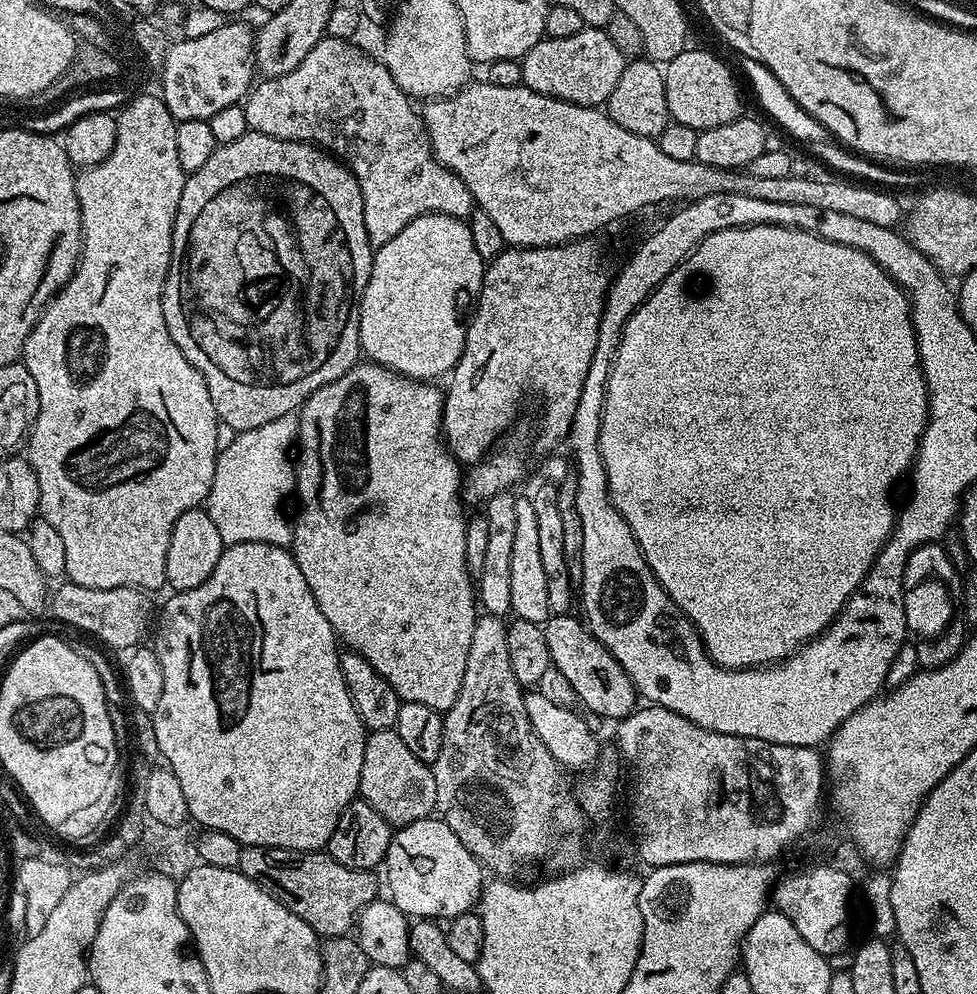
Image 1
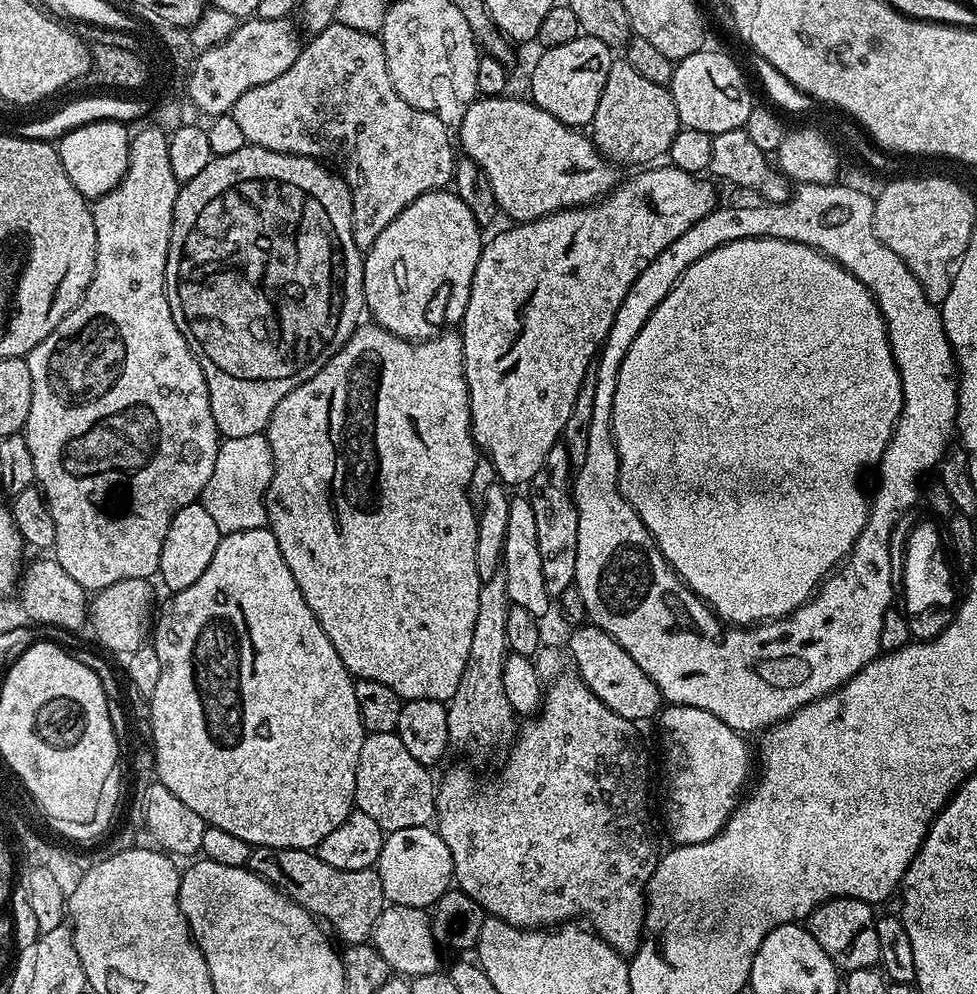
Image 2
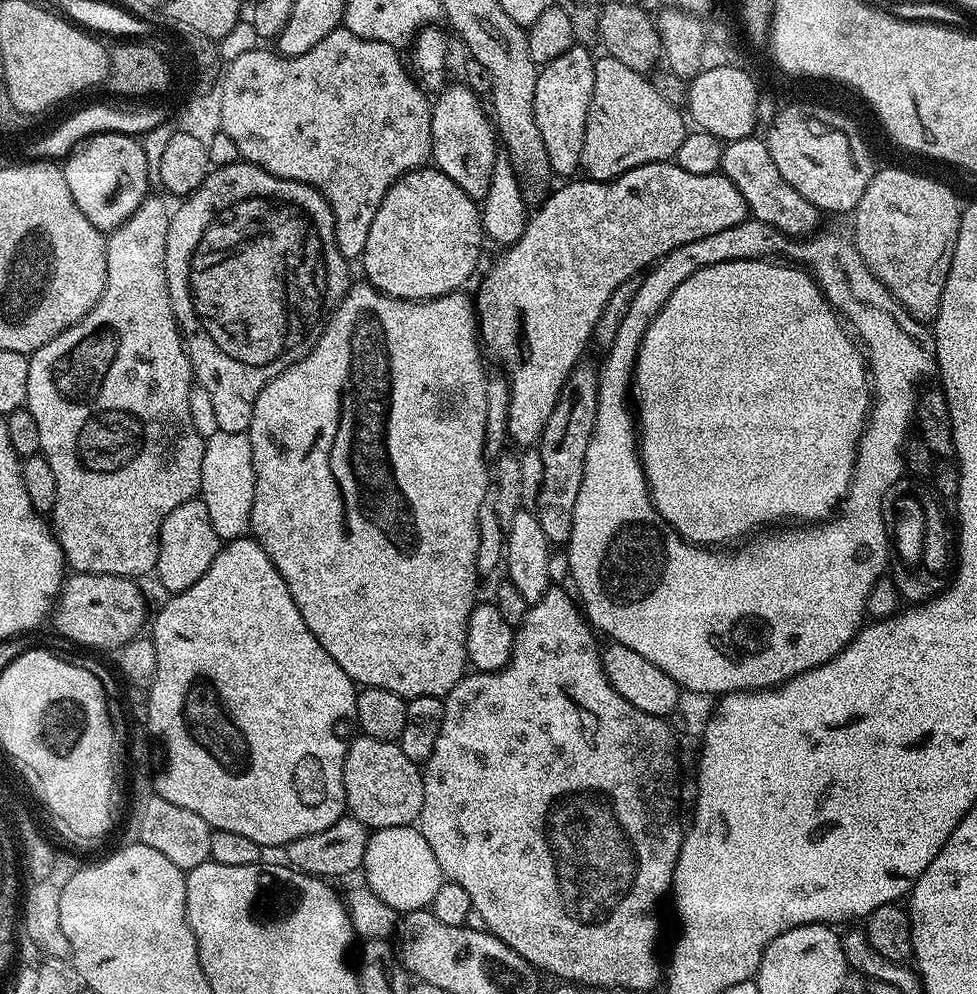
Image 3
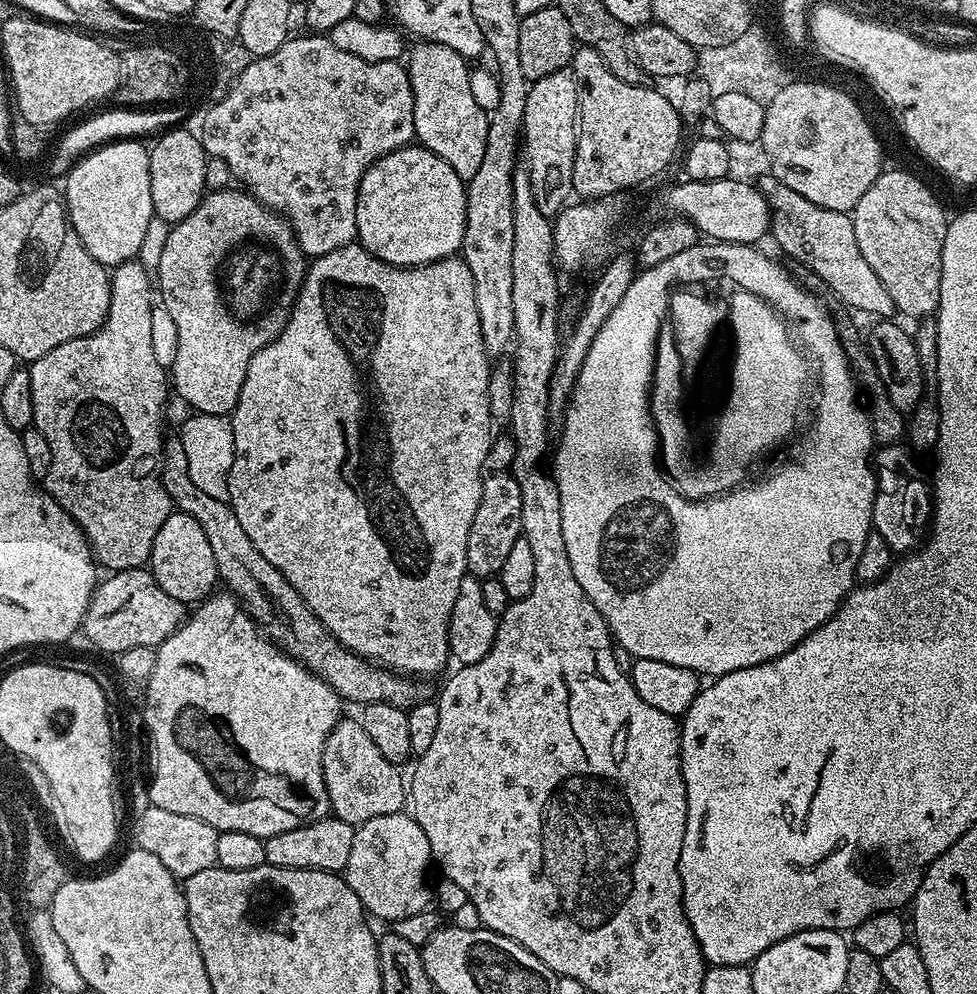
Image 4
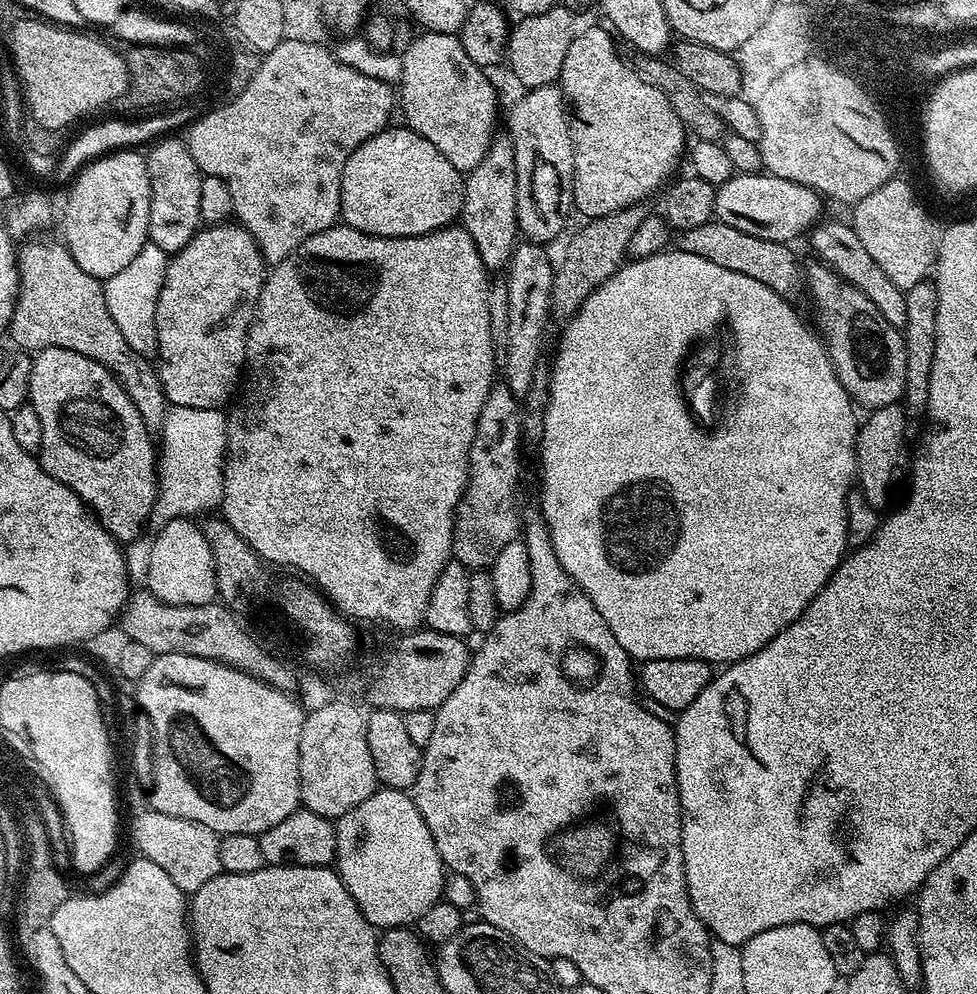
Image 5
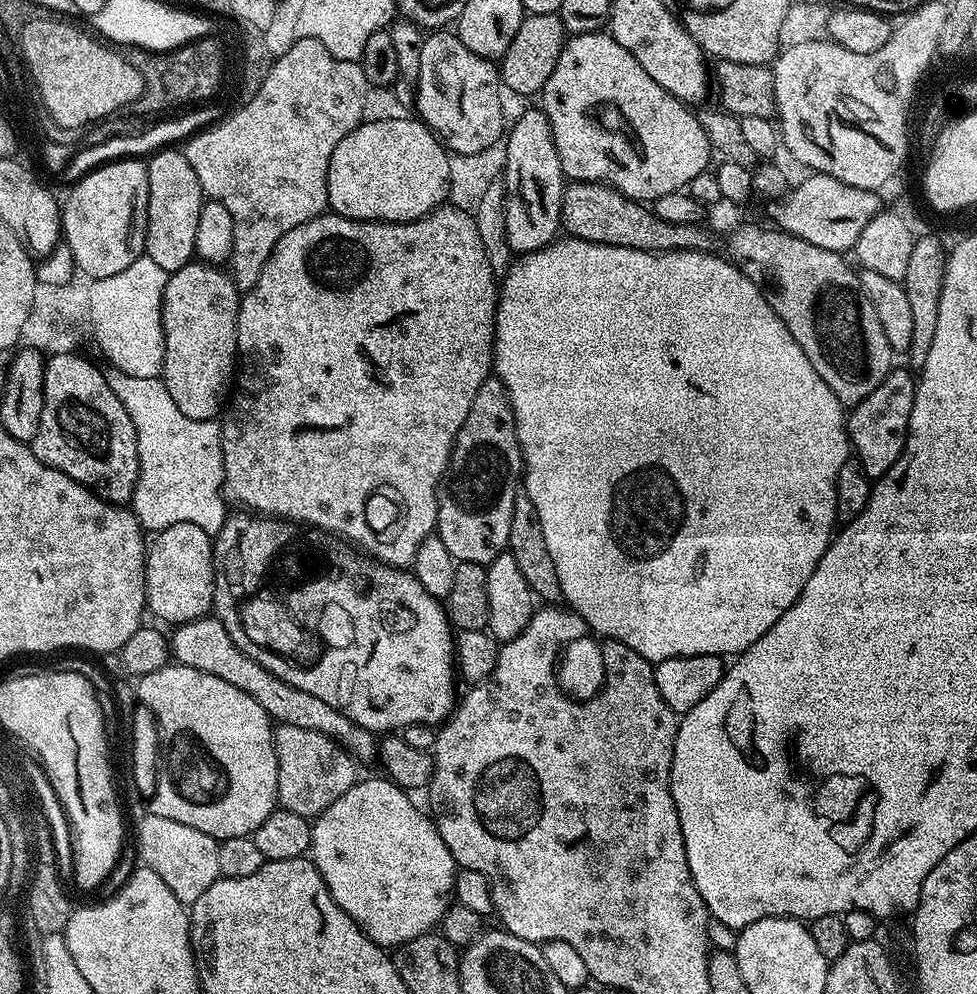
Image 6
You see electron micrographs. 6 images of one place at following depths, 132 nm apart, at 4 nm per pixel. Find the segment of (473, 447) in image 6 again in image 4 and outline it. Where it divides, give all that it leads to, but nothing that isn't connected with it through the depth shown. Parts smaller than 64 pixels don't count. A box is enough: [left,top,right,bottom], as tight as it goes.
[466,435,522,578]

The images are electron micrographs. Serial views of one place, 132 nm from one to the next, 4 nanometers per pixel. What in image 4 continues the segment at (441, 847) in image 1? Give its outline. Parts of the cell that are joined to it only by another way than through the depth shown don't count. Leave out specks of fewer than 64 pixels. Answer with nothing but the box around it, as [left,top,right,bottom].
[346,811,433,922]

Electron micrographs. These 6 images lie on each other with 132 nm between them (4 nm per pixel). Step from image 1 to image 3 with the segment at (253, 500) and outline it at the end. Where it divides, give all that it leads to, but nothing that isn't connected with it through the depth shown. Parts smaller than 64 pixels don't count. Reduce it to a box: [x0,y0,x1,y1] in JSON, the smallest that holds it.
[199,430,256,542]

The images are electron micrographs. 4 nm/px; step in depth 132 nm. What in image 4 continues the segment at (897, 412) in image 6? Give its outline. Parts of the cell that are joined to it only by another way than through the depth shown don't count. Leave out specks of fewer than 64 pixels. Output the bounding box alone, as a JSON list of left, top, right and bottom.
[872,442,930,554]

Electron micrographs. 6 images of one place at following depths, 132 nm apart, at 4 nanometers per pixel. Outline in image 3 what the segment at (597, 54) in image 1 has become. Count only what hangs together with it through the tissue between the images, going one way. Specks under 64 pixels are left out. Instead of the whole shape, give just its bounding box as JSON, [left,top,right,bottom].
[534,46,594,178]

